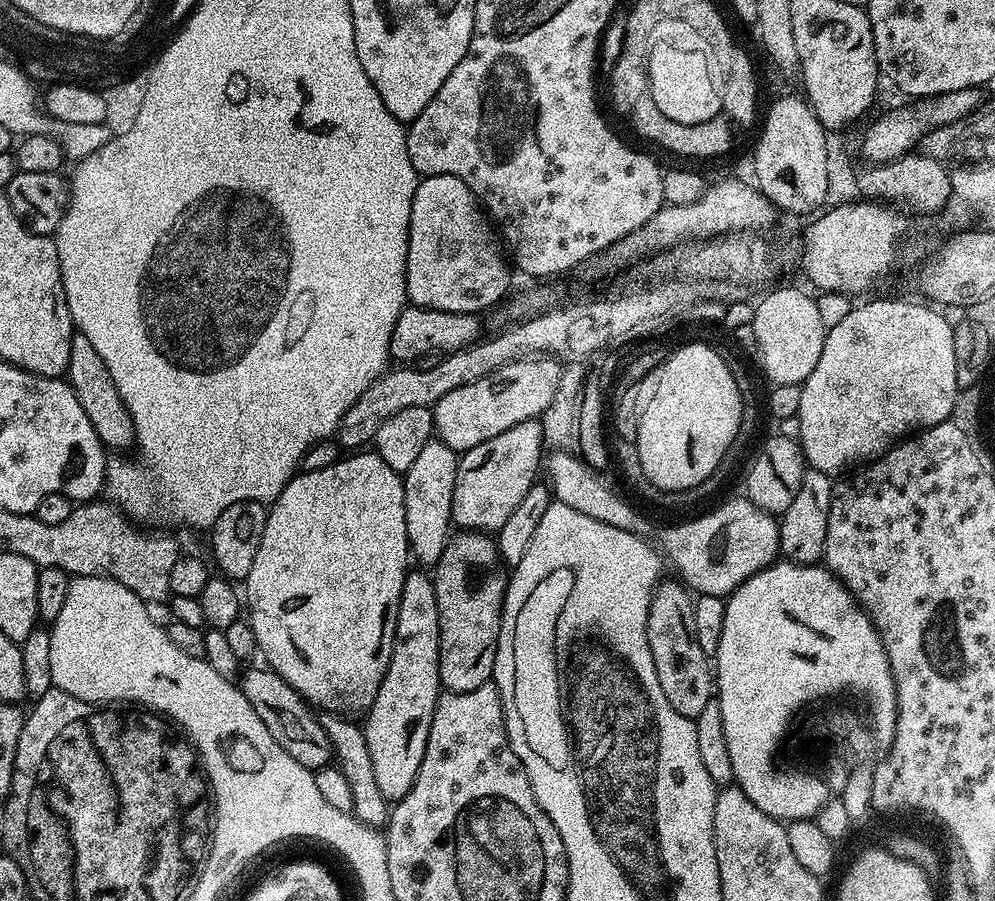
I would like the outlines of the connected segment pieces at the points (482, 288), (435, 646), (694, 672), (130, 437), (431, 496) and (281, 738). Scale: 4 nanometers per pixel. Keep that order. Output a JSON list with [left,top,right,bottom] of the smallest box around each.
[[406,174,513,314],[362,570,441,802],[648,582,714,718],[66,332,136,451],[403,438,458,565],[242,666,334,770]]

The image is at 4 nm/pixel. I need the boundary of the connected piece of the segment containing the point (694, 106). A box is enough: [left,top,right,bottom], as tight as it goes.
[647,42,721,124]

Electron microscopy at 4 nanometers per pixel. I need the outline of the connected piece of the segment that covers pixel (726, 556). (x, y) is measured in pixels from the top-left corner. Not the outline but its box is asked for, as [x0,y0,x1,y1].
[660,498,780,598]

